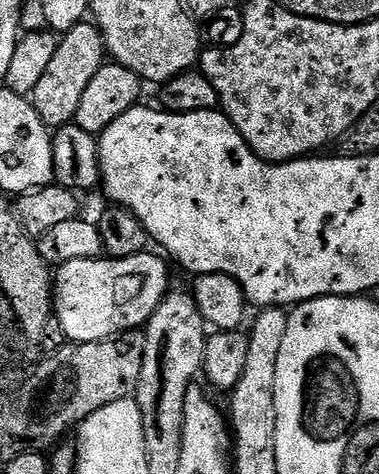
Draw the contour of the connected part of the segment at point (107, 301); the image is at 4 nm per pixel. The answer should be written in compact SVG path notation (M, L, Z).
M153 253L113 259L75 259L59 264L54 275L54 319L64 330L64 339L73 343L102 341L143 328L170 290L168 267Z

